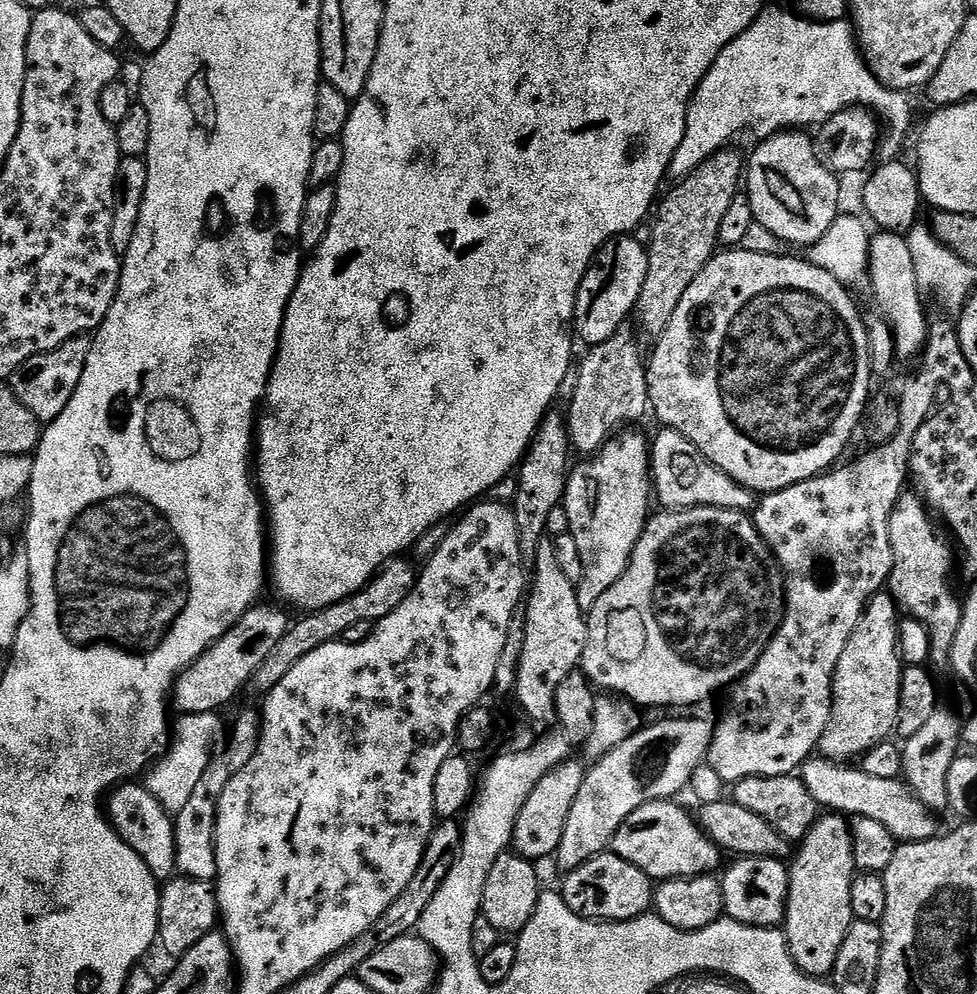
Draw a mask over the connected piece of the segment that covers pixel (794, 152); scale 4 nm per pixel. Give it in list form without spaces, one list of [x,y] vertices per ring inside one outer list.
[[[800,130],[777,132],[755,146],[757,148],[753,150],[752,157],[748,156],[746,160],[746,195],[756,215],[756,223],[766,226],[766,230],[784,241],[785,245],[816,244],[818,238],[822,238],[826,230],[830,230],[830,226],[842,212],[837,173],[831,172],[825,164],[820,163],[813,137]]]

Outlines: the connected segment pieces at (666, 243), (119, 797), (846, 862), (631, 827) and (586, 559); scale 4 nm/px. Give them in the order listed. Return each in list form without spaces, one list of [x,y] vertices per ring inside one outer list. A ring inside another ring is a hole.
[[[732,148],[715,152],[698,170],[677,181],[668,194],[659,201],[654,226],[648,241],[648,273],[642,286],[635,311],[640,312],[640,328],[652,338],[666,330],[682,294],[690,290],[690,282],[711,262],[719,247],[719,227],[723,215],[734,198],[739,195],[738,184],[744,174],[744,158]]]
[[[125,782],[117,784],[115,788],[111,789],[106,800],[106,815],[118,835],[126,842],[126,846],[130,846],[134,850],[134,854],[138,854],[138,858],[142,858],[142,862],[146,862],[150,874],[154,874],[154,878],[158,882],[167,882],[177,875],[173,813],[167,812],[162,806],[162,802],[158,798],[154,798],[154,794],[150,794],[150,790],[144,787],[143,783]]]
[[[824,814],[817,819],[790,860],[788,869],[788,909],[782,931],[788,940],[788,953],[807,976],[831,977],[834,962],[846,930],[852,925],[850,886],[856,872],[852,854],[852,832],[843,815]]]
[[[655,800],[630,814],[610,845],[618,858],[626,858],[653,882],[673,880],[679,876],[703,876],[721,867],[722,849],[707,836],[699,823],[684,808],[672,800]],[[720,864],[720,865],[719,865]]]
[[[621,430],[612,439],[602,445],[598,451],[591,453],[580,465],[573,467],[568,473],[568,485],[564,491],[562,506],[566,510],[568,530],[578,542],[578,554],[582,554],[584,573],[576,585],[580,607],[590,610],[618,578],[626,570],[634,550],[638,546],[638,538],[642,538],[642,530],[648,525],[650,509],[648,503],[653,503],[654,489],[650,475],[650,440],[636,430]]]

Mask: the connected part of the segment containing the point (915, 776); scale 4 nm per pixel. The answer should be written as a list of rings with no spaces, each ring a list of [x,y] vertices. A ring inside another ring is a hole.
[[[937,706],[932,709],[930,718],[926,718],[926,722],[922,722],[922,726],[913,736],[902,744],[900,770],[903,783],[908,791],[914,793],[930,811],[937,814],[949,811],[946,778],[958,755],[956,743],[959,745],[961,740],[961,717],[952,716],[950,709]]]

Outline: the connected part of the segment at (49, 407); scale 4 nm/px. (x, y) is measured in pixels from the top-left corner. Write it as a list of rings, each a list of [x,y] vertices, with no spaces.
[[[87,335],[75,336],[54,350],[26,358],[26,362],[22,362],[22,366],[18,366],[10,378],[10,386],[18,402],[22,402],[22,406],[26,406],[26,410],[30,410],[30,414],[34,414],[34,418],[41,422],[51,422],[58,418],[58,414],[66,410],[66,402],[74,398],[78,382],[82,382],[82,370],[86,370],[86,358],[90,354],[91,345],[92,341]]]

